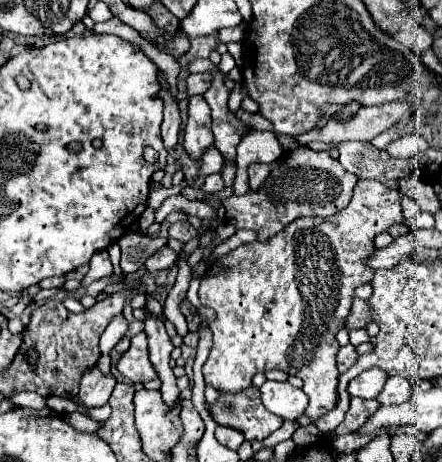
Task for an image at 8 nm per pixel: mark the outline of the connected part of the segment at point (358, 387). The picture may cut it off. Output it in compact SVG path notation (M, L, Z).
M379 367L367 369L361 375L357 375L355 379L349 381L349 395L351 397L361 397L361 399L375 399L377 393L381 391L381 387L385 385L385 371L381 371Z

